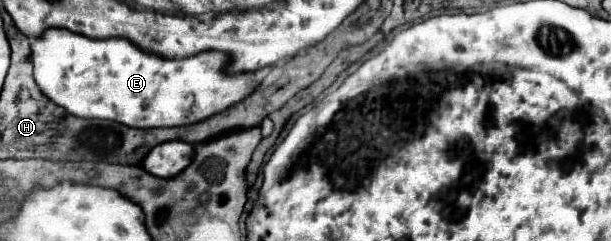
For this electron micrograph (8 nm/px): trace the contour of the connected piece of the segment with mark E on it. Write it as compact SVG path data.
M50 27L50 31L44 31L44 35L40 35L38 39L30 39L30 45L32 45L32 63L34 63L36 83L38 83L38 87L42 87L46 97L50 97L54 103L62 105L72 115L86 117L86 119L118 121L118 123L128 125L128 127L148 129L148 127L180 127L186 123L198 123L202 119L208 119L210 115L218 115L218 111L226 111L226 107L232 107L234 103L240 103L240 99L246 99L246 95L250 95L250 91L254 91L254 87L258 85L256 73L222 75L222 67L226 67L226 55L222 55L222 51L202 51L202 55L190 55L190 59L158 59L158 55L146 55L146 51L134 47L134 43L130 43L128 39L118 39L118 37L114 37L114 39L90 39L90 37L76 35L72 31L58 29L58 27Z

